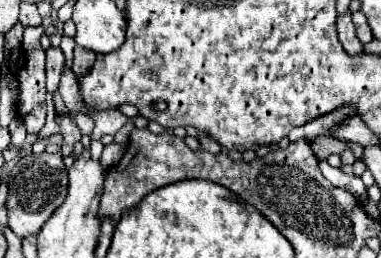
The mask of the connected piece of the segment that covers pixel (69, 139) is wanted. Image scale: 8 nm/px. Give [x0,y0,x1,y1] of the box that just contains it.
[60,115,82,157]

